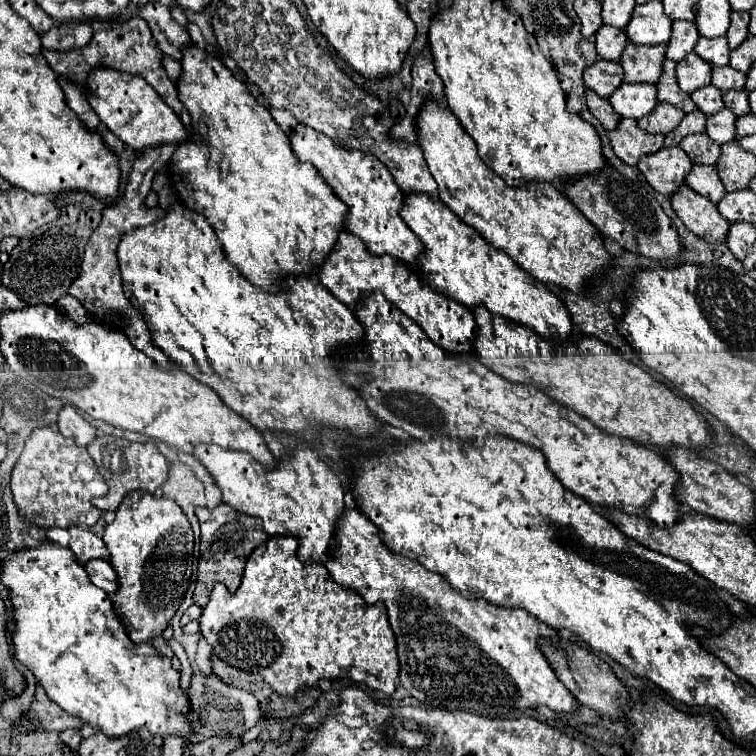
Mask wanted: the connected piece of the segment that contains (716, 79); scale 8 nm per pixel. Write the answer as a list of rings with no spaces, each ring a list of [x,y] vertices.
[[[713,66],[713,80],[711,84],[719,88],[721,92],[727,90],[743,90],[747,76],[743,72],[737,72],[731,66]]]

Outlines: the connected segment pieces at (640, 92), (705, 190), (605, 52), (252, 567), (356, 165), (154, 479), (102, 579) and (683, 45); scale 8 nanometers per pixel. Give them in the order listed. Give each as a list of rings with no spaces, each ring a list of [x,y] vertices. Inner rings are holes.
[[[623,82],[609,96],[609,102],[617,114],[623,118],[635,118],[649,114],[657,106],[655,84],[627,84]]]
[[[693,164],[693,168],[685,176],[685,184],[691,186],[697,194],[703,194],[705,198],[709,198],[711,202],[719,202],[721,196],[725,194],[725,188],[717,176],[715,166]]]
[[[601,26],[595,34],[595,48],[603,60],[615,60],[617,62],[625,44],[627,44],[627,36],[621,28]]]
[[[271,536],[257,546],[247,558],[243,582],[239,590],[225,596],[225,584],[211,590],[211,600],[199,618],[201,634],[213,646],[213,652],[239,670],[257,670],[277,694],[297,694],[301,686],[313,686],[321,678],[347,676],[351,682],[367,684],[385,694],[395,692],[399,676],[399,660],[395,650],[395,636],[387,622],[383,604],[365,604],[363,598],[351,588],[333,582],[327,568],[317,562],[303,564],[297,558],[299,540],[295,536]]]
[[[297,124],[291,130],[289,142],[293,154],[301,162],[311,162],[323,174],[333,192],[345,202],[345,230],[359,236],[369,248],[369,252],[377,256],[391,254],[393,258],[405,264],[413,264],[417,260],[423,250],[421,240],[409,230],[409,226],[399,216],[399,210],[403,206],[403,192],[393,182],[389,170],[377,158],[373,158],[373,154],[337,146],[337,142],[333,142],[325,134],[315,132],[305,124]]]
[[[99,434],[99,438],[95,438],[93,446],[89,446],[87,450],[89,450],[91,458],[95,460],[101,476],[105,478],[105,482],[109,486],[109,494],[105,498],[93,500],[93,506],[97,506],[103,512],[105,510],[117,510],[121,500],[133,490],[143,490],[143,492],[155,494],[155,490],[159,486],[163,486],[169,478],[169,474],[167,474],[169,464],[153,442],[129,442],[125,438],[113,438],[113,436]]]
[[[89,560],[85,564],[85,572],[91,584],[105,590],[107,594],[113,594],[117,590],[117,574],[107,560]]]
[[[673,20],[673,34],[667,42],[667,58],[679,62],[683,60],[695,46],[695,42],[699,40],[699,30],[695,26],[695,22],[687,22],[687,20]]]

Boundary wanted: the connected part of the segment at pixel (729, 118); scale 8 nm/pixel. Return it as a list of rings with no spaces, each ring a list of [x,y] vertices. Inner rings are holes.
[[[721,108],[717,114],[707,118],[707,134],[713,142],[725,144],[735,140],[735,114],[729,108]]]

